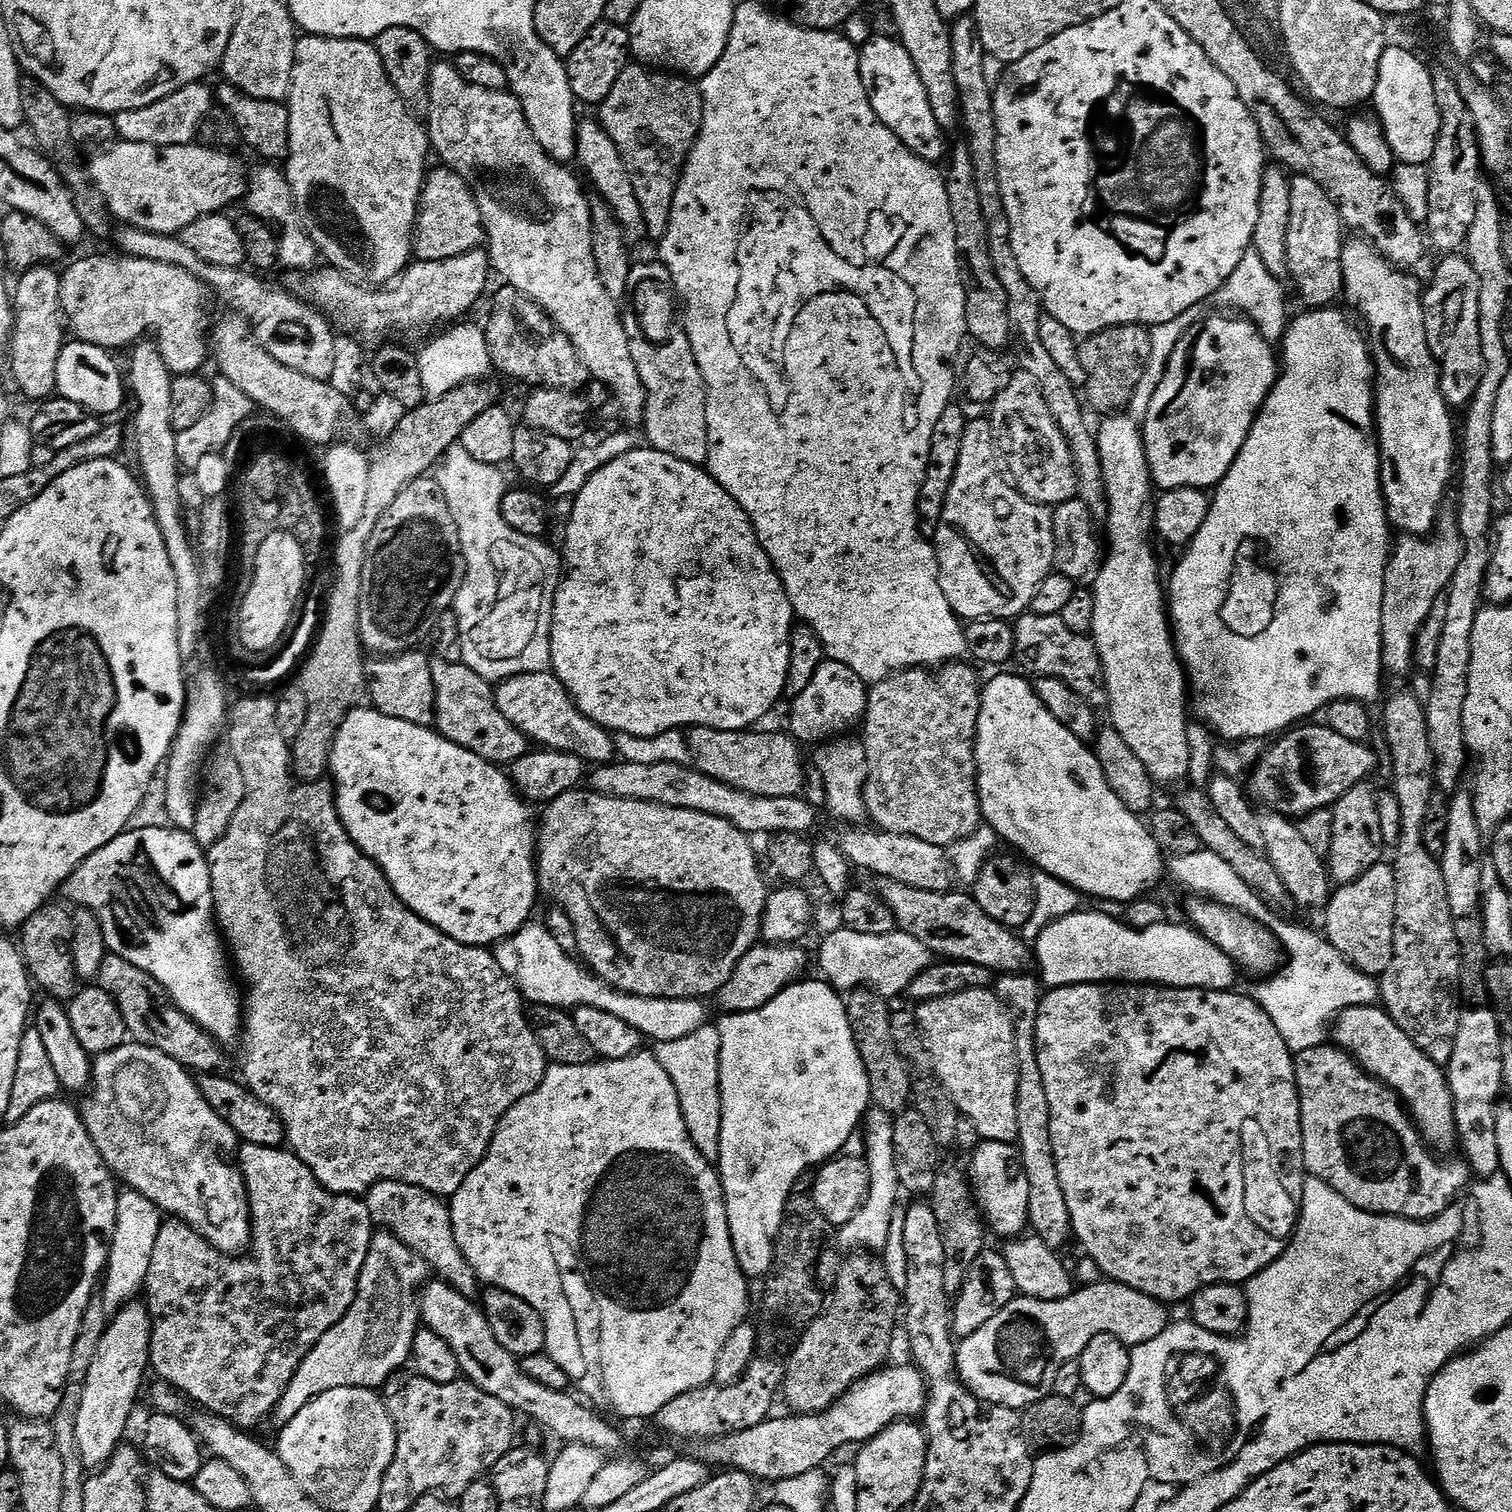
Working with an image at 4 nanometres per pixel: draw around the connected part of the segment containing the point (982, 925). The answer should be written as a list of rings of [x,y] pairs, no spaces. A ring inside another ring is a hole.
[[[885,876],[875,877],[874,890],[884,899],[886,906],[894,910],[899,931],[909,932],[918,938],[918,942],[937,957],[977,963],[995,974],[1028,972],[1033,967],[1034,952],[1023,935],[994,922],[994,918],[990,918],[990,914],[986,914],[986,910],[982,910],[967,891],[918,890],[918,886],[906,886],[906,882],[894,882],[894,878]]]

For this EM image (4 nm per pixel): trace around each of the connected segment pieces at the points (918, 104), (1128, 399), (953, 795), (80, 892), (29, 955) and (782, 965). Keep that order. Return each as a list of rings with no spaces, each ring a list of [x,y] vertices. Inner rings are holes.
[[[873,35],[871,40],[859,49],[862,82],[868,88],[868,95],[872,97],[874,114],[878,114],[878,118],[884,125],[914,155],[924,156],[926,152],[924,147],[927,146],[932,132],[934,133],[932,111],[928,105],[928,99],[923,94],[912,96],[912,84],[914,88],[912,59],[910,54],[906,54],[899,39],[889,36]]]
[[[1122,322],[1113,328],[1096,332],[1093,336],[1085,336],[1079,341],[1082,370],[1086,370],[1086,382],[1082,392],[1091,411],[1093,408],[1096,412],[1104,412],[1103,414],[1116,414],[1131,405],[1134,390],[1138,390],[1138,382],[1142,382],[1142,374],[1148,365],[1151,341],[1151,331],[1140,322]]]
[[[949,662],[935,670],[928,668],[906,668],[902,672],[895,672],[887,676],[882,683],[884,694],[888,700],[881,704],[869,703],[866,713],[866,725],[868,729],[862,733],[864,749],[868,755],[868,781],[864,787],[864,801],[868,807],[868,816],[873,825],[879,826],[885,832],[897,832],[898,834],[910,834],[914,838],[922,838],[922,842],[934,842],[938,847],[947,849],[968,836],[972,836],[982,825],[982,813],[980,811],[980,792],[976,789],[976,727],[978,726],[978,714],[980,713],[981,681],[976,681],[977,669],[971,663]]]
[[[133,827],[121,832],[118,838],[78,865],[62,892],[73,900],[73,905],[89,908],[96,915],[111,955],[126,958],[126,962],[134,962],[138,970],[146,970],[146,974],[153,976],[168,991],[168,997],[189,1020],[205,1028],[221,1045],[228,1046],[231,1040],[241,1039],[246,1008],[242,1003],[241,985],[226,959],[225,945],[216,944],[218,928],[214,923],[212,865],[208,863],[205,849],[191,832],[163,827]]]
[[[49,902],[35,912],[22,926],[19,933],[18,947],[24,957],[24,966],[35,987],[40,988],[51,999],[67,1002],[76,997],[78,977],[74,966],[72,939],[74,938],[74,922],[69,909],[59,908],[56,902]],[[40,987],[40,988],[39,988]]]
[[[758,942],[738,962],[730,982],[722,986],[718,993],[718,1001],[724,1007],[725,1013],[749,1012],[766,1006],[778,995],[783,988],[795,984],[805,975],[804,967],[808,964],[808,956],[800,949],[799,943],[795,944],[766,944]]]

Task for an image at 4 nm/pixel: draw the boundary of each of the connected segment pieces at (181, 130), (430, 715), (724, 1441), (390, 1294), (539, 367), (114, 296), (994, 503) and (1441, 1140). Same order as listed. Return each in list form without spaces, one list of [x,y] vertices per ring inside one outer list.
[[[197,82],[190,86],[182,86],[182,90],[174,90],[174,94],[170,94],[150,106],[115,113],[117,137],[126,142],[142,142],[150,146],[182,146],[193,143],[199,137],[200,127],[206,118],[206,114],[211,112],[214,107],[213,89],[211,87],[208,89],[206,85],[207,83]]]
[[[424,650],[402,652],[399,656],[377,655],[365,663],[364,674],[366,696],[376,711],[390,718],[402,718],[402,722],[414,722],[414,726],[432,728],[435,725],[436,687],[432,660]]]
[[[911,1363],[900,1364],[897,1368],[892,1368],[893,1366],[885,1366],[878,1372],[871,1372],[869,1376],[863,1376],[861,1380],[858,1381],[854,1386],[850,1386],[850,1390],[844,1397],[840,1400],[835,1400],[829,1408],[824,1412],[814,1412],[811,1414],[787,1414],[788,1416],[777,1415],[775,1418],[769,1418],[763,1420],[758,1426],[754,1426],[750,1430],[742,1430],[741,1432],[735,1432],[734,1434],[726,1434],[725,1436],[716,1436],[712,1440],[698,1440],[691,1445],[690,1455],[694,1460],[701,1460],[703,1464],[709,1466],[715,1466],[715,1464],[720,1464],[716,1466],[723,1466],[728,1470],[735,1470],[738,1472],[745,1472],[750,1474],[757,1481],[763,1482],[763,1480],[770,1480],[770,1482],[777,1482],[784,1479],[797,1478],[800,1474],[806,1474],[808,1471],[814,1471],[816,1469],[823,1469],[825,1467],[824,1463],[835,1454],[839,1448],[844,1448],[847,1444],[856,1444],[855,1446],[863,1446],[868,1443],[868,1441],[873,1440],[875,1436],[879,1434],[886,1426],[891,1424],[896,1424],[900,1420],[905,1418],[920,1418],[924,1415],[924,1408],[928,1405],[928,1386],[923,1372],[919,1368],[913,1366]]]
[[[377,1231],[372,1237],[358,1290],[350,1310],[309,1350],[298,1366],[279,1411],[285,1417],[298,1414],[326,1390],[339,1388],[379,1389],[395,1372],[409,1363],[417,1328],[421,1327],[418,1293],[429,1279],[428,1263],[412,1252],[391,1232]]]
[[[500,286],[492,300],[492,313],[483,325],[491,367],[522,380],[533,389],[554,388],[578,392],[588,388],[593,379],[590,370],[578,354],[574,342],[535,302],[517,288]]]
[[[115,255],[88,256],[63,269],[62,306],[71,335],[83,344],[128,350],[151,334],[173,376],[199,373],[210,360],[209,289],[182,266]]]
[[[969,419],[962,438],[962,454],[958,454],[958,466],[954,470],[954,482],[934,537],[936,557],[940,563],[940,585],[950,606],[964,622],[983,620],[985,616],[1012,622],[1017,616],[1023,616],[1031,609],[1038,586],[1053,575],[1056,562],[1053,509],[1028,500],[1005,473],[1005,477],[1000,473],[996,465],[998,444],[992,441],[992,435],[991,419]]]
[[[1354,1006],[1340,1013],[1334,1021],[1334,1040],[1339,1047],[1353,1053],[1357,1064],[1370,1076],[1394,1089],[1401,1101],[1406,1105],[1411,1117],[1416,1121],[1420,1135],[1430,1142],[1436,1150],[1448,1148],[1457,1139],[1456,1118],[1452,1105],[1452,1089],[1448,1086],[1448,1077],[1445,1069],[1433,1062],[1417,1044],[1408,1037],[1380,1006]]]

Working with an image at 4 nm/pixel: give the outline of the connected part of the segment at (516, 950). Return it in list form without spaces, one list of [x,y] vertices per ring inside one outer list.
[[[529,922],[512,935],[509,940],[502,940],[495,945],[494,955],[498,966],[515,982],[521,996],[529,1005],[545,1004],[546,1006],[575,1010],[581,1006],[606,1010],[606,1014],[615,1014],[624,1022],[630,1022],[641,1037],[652,1039],[652,1042],[686,1038],[694,1030],[709,1023],[708,1008],[703,999],[687,1000],[686,998],[652,998],[638,994],[626,994],[612,988],[589,970],[575,955],[558,944],[558,938],[546,930],[542,922]]]

